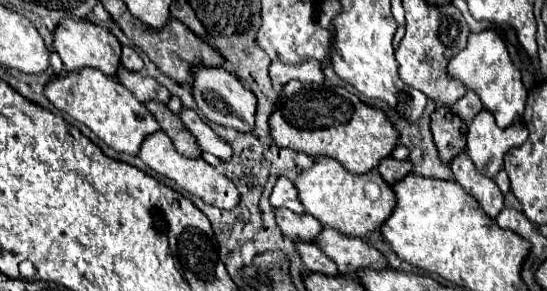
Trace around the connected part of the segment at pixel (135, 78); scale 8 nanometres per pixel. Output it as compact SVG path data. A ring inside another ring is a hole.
M120 67L120 69L118 69L118 79L120 79L120 83L122 83L128 91L134 93L134 97L136 97L140 103L148 103L148 101L152 101L152 99L162 101L162 103L168 103L170 97L172 97L170 91L168 91L164 85L160 85L154 77L146 75L144 71L134 73L134 71L128 71L128 69Z

